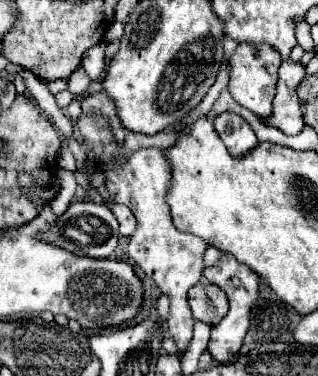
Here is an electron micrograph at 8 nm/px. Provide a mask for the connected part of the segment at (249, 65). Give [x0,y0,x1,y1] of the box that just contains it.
[228,44,280,118]

